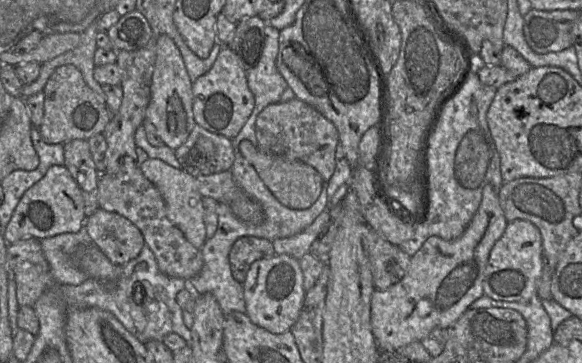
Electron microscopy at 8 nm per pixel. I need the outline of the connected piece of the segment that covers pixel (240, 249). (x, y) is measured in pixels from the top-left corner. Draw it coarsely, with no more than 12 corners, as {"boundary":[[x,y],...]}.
{"boundary":[[237,239],[229,252],[233,278],[243,283],[250,266],[276,255],[272,241]]}

